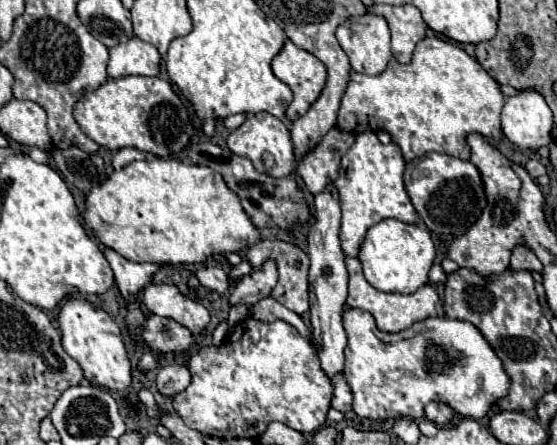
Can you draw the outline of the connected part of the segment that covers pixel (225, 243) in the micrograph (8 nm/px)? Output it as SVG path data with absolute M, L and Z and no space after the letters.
M151 158L131 162L119 172L113 172L99 188L93 188L85 198L85 226L95 232L103 246L113 248L127 260L153 264L197 264L211 254L241 252L259 240L259 230L251 216L241 206L239 196L227 188L223 176L209 166L183 164L175 158Z

